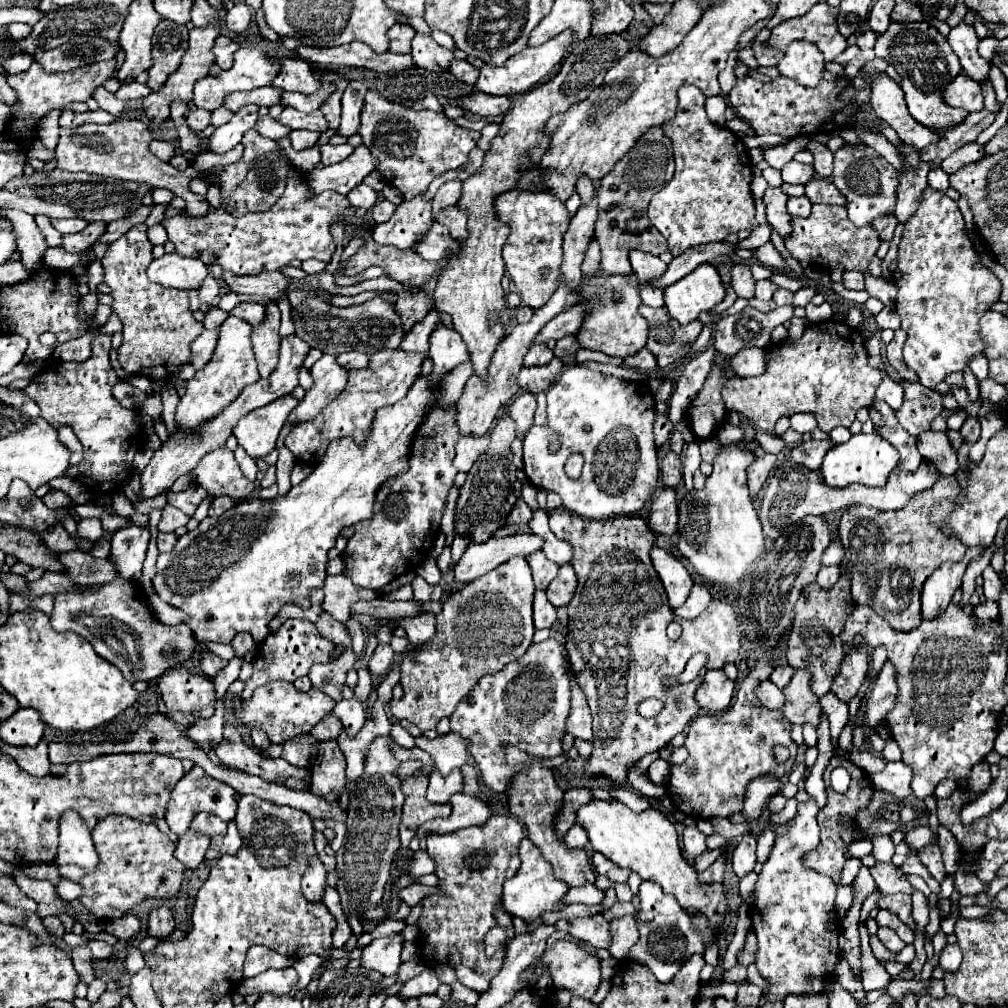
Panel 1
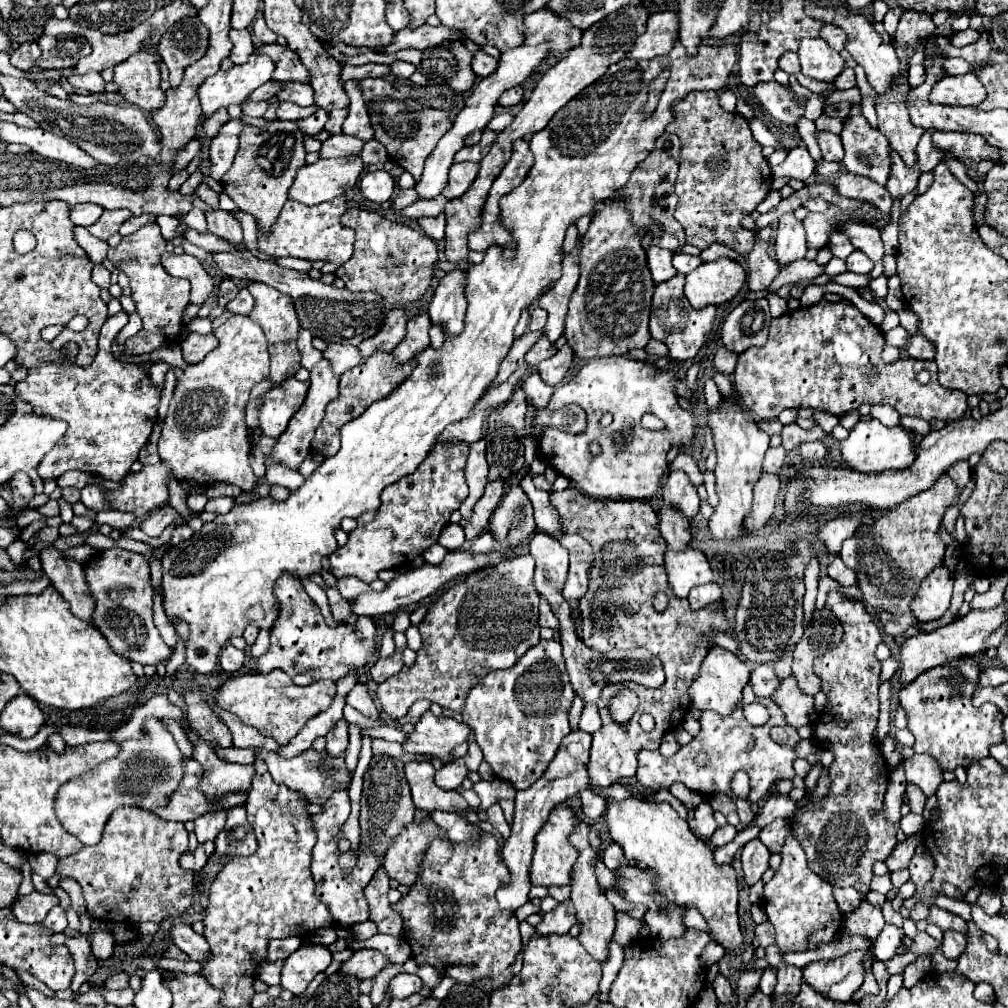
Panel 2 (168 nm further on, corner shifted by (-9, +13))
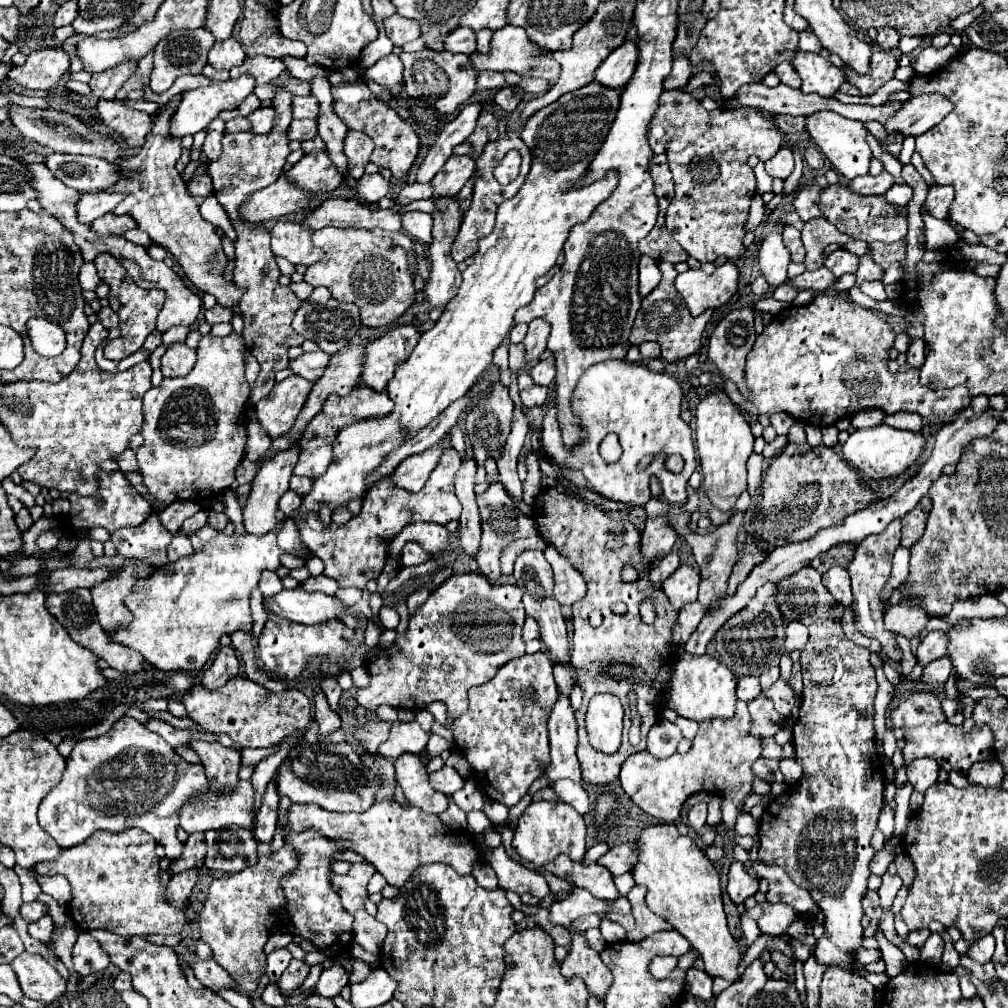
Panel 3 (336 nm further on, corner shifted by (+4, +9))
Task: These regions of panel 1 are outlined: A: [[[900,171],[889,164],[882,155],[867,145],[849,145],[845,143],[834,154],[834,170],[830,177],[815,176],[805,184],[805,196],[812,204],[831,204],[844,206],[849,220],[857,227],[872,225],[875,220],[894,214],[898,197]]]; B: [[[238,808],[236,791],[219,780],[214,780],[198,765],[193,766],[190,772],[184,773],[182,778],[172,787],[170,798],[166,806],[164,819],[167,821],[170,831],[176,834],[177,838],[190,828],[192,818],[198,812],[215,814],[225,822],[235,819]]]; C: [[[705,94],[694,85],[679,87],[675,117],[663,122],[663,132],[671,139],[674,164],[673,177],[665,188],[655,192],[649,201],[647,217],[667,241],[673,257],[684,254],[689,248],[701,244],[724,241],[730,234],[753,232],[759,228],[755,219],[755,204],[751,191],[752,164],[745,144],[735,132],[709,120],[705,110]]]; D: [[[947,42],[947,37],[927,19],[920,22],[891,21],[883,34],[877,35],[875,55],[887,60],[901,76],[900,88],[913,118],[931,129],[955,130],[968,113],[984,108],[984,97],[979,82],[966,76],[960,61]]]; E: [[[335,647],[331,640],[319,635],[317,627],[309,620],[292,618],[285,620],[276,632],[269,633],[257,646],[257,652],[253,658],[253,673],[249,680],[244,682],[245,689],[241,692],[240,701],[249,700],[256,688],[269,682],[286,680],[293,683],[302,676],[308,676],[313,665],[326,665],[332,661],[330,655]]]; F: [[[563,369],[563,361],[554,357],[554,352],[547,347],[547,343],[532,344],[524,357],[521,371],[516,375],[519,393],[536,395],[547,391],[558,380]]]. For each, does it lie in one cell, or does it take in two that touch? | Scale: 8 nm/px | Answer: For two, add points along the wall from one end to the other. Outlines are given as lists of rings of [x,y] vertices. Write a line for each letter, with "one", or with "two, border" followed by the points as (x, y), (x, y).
A: two, border (830, 177), (829, 179), (843, 197), (844, 205)
B: one
C: one
D: two, border (962, 72), (946, 87), (942, 96), (951, 106), (962, 108), (968, 112)
E: one
F: two, border (553, 356), (547, 363), (524, 365)

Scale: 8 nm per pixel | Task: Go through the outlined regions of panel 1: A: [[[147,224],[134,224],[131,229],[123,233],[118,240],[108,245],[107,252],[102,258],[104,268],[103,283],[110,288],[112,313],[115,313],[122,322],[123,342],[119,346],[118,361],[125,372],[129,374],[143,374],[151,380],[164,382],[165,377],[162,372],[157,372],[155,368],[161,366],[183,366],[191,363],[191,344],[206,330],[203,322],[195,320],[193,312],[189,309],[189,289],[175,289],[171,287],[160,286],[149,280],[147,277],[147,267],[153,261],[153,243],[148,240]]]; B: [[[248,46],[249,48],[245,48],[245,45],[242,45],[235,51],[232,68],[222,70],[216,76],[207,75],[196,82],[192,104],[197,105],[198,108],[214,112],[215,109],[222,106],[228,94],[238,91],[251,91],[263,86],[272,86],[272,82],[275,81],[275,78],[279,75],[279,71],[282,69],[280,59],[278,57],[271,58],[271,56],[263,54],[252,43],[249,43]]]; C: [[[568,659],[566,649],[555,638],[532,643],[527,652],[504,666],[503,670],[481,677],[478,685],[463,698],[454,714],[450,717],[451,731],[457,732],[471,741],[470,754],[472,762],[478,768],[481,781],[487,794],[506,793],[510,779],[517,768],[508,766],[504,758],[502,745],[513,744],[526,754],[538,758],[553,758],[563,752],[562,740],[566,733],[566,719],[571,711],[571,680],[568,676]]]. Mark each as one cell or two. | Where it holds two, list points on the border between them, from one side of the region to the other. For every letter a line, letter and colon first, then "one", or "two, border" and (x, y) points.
A: one
B: one
C: one

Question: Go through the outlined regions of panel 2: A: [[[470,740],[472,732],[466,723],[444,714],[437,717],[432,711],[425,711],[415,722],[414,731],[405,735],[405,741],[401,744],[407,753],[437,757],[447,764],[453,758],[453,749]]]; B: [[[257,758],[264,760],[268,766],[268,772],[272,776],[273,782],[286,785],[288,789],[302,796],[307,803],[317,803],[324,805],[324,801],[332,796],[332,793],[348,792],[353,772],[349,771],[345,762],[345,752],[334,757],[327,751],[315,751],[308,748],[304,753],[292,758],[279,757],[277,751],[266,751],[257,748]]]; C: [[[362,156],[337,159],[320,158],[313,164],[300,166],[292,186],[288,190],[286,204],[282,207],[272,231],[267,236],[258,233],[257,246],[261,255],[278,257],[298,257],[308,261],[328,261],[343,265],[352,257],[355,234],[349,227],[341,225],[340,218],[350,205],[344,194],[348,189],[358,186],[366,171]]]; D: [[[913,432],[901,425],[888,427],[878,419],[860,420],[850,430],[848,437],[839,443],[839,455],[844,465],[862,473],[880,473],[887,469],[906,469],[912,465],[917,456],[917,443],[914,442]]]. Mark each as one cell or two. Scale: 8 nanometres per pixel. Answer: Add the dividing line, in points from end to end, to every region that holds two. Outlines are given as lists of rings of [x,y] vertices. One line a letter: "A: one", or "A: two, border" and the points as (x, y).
A: one
B: one
C: two, border (343, 194), (313, 205), (289, 200)
D: one

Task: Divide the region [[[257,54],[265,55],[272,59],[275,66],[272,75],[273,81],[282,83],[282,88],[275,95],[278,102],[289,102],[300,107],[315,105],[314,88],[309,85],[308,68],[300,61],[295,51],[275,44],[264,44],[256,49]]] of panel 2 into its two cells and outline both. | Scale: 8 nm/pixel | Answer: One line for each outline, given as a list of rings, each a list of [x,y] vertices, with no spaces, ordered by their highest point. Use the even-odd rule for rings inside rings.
[[[277,42],[275,44],[264,44],[256,49],[257,54],[265,55],[272,59],[275,66],[272,75],[273,81],[283,83],[287,81],[299,81],[299,83],[309,83],[308,68],[300,61],[295,51],[282,47]]]
[[[287,81],[282,83],[282,88],[275,95],[278,102],[289,102],[300,107],[315,105],[314,88],[309,83],[299,81]]]

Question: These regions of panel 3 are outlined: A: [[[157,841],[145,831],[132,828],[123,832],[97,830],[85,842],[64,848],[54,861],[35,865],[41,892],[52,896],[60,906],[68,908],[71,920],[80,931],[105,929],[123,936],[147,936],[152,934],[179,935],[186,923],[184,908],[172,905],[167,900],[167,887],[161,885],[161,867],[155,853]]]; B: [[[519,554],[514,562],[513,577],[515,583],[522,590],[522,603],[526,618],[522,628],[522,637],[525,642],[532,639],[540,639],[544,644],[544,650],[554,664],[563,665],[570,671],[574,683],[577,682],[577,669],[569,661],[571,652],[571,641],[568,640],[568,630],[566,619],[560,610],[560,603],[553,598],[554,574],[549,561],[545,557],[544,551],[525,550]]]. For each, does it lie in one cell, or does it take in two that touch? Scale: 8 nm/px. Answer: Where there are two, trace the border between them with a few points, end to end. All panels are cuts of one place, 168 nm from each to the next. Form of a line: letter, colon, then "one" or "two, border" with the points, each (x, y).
A: two, border (37, 874), (48, 876), (62, 874), (65, 877), (71, 894), (68, 907)
B: two, border (526, 616), (529, 615), (537, 623), (540, 638)

